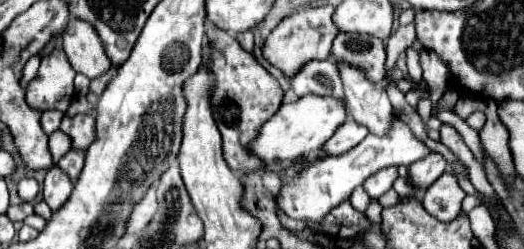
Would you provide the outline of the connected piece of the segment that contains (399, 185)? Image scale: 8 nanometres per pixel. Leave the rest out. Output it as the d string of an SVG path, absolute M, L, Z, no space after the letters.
M400 165L398 167L398 179L394 181L394 191L400 195L400 197L406 197L406 195L414 195L414 189L410 189L410 185L406 185L406 167Z

